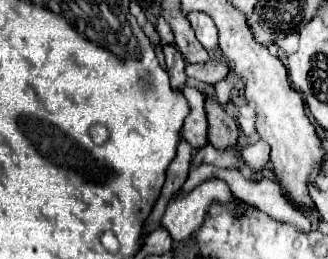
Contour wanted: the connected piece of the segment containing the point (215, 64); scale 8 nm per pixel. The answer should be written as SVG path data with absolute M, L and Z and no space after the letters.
M210 59L208 63L196 63L196 65L186 65L186 75L194 77L204 83L218 83L228 75L230 63L228 61L218 61Z

